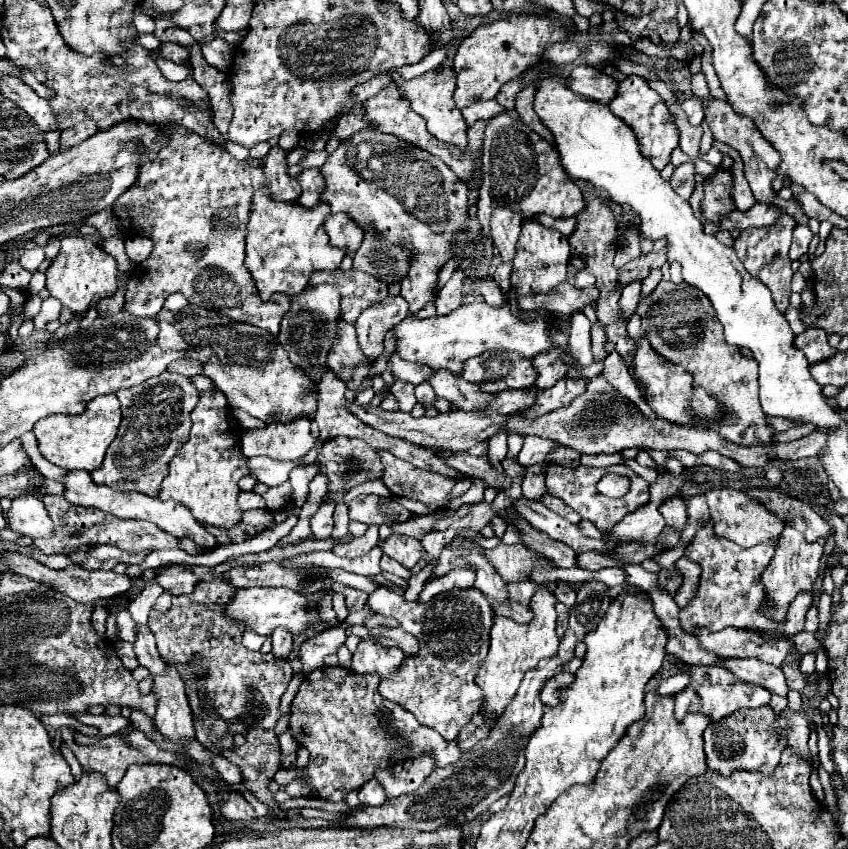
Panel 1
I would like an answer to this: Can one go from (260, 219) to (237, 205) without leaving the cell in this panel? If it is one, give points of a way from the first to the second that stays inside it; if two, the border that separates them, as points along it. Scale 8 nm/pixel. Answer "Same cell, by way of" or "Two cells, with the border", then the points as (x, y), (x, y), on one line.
Two cells, with the border (246, 256), (247, 225), (252, 211), (252, 198), (256, 190), (266, 187), (269, 190), (270, 196), (275, 201), (295, 202)

